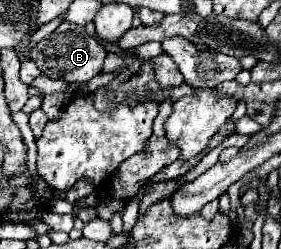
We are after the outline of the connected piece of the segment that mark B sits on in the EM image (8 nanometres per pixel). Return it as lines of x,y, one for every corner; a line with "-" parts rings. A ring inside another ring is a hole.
61,24
55,32
51,32
47,38
43,38
29,52
29,58
37,64
41,74
45,74
45,76
49,76
53,80
61,78
61,80
77,82
77,84
85,84
93,76
101,74
105,56
107,56
105,48
97,40
93,40
89,34
85,34
85,28
73,26
73,24

